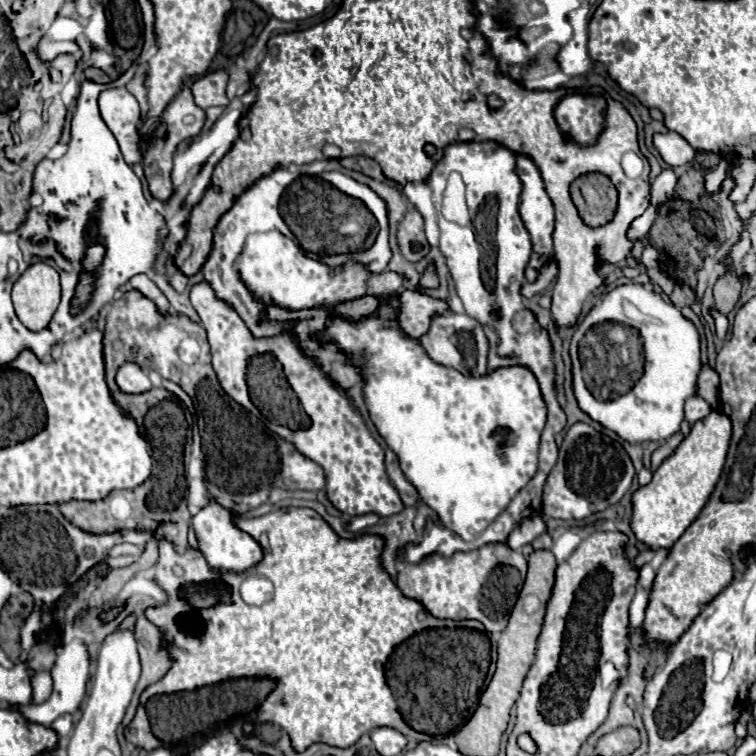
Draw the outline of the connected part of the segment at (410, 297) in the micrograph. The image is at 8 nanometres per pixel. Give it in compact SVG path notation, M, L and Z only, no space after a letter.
M404 291L400 295L398 321L400 321L402 331L408 337L418 339L428 331L432 317L438 313L444 313L446 309L448 309L448 305L440 299L432 299L428 295L414 293L414 291Z

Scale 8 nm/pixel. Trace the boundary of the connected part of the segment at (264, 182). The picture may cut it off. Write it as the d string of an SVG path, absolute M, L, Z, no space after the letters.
M276 167L270 175L264 175L260 177L254 185L250 185L236 201L234 205L230 207L230 211L226 211L216 229L214 229L214 243L212 243L212 251L204 263L204 267L200 269L202 275L204 275L204 281L214 289L216 297L226 301L242 319L244 323L248 325L250 333L256 337L256 339L264 339L264 337L274 337L282 331L286 331L286 327L290 327L292 323L280 323L277 321L268 321L268 319L260 319L262 317L262 311L264 311L264 305L254 301L252 293L246 289L246 285L240 281L238 273L236 273L236 267L234 267L234 261L238 257L238 253L242 251L244 247L244 241L250 233L266 233L270 231L272 227L274 229L280 229L284 235L292 237L290 229L286 227L286 223L282 221L280 217L280 211L278 211L278 201L280 201L280 195L284 191L284 187L288 187L288 183L292 183L292 173L286 169L286 167Z

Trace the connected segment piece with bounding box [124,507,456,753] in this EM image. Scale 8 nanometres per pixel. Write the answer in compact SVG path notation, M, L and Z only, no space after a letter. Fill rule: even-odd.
M296 507L276 509L256 519L236 517L234 523L244 533L252 535L262 545L264 551L262 561L258 561L254 567L250 567L244 573L212 571L204 555L200 555L200 549L178 551L174 543L166 539L160 541L160 559L158 559L158 571L154 575L154 581L156 583L162 581L162 587L166 589L170 601L166 605L148 607L144 615L162 631L162 639L170 643L166 651L170 655L172 665L160 681L148 685L140 695L140 707L132 723L124 731L126 739L146 751L152 751L160 745L158 739L142 739L142 707L153 696L191 691L210 683L220 683L238 677L276 681L276 687L270 691L270 695L264 699L264 703L258 709L260 711L258 721L274 723L280 729L284 729L290 737L294 751L298 753L308 749L312 743L350 747L364 733L376 727L392 727L416 741L428 739L428 735L410 729L400 717L398 705L384 679L384 663L392 653L392 649L404 639L408 639L410 635L424 631L428 627L450 627L450 625L454 627L456 623L432 617L418 601L408 599L400 593L396 583L380 565L380 553L384 541L378 535L340 539L316 511L296 509ZM248 575L262 575L272 581L272 585L276 587L272 601L260 607L242 603L238 587ZM186 583L206 587L208 601L204 605L210 607L204 605L192 607L184 599L180 599L178 591Z

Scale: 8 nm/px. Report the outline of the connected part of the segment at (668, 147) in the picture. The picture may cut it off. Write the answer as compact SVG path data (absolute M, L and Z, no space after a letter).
M656 133L654 135L654 147L658 149L658 153L662 155L662 159L676 167L676 165L684 165L688 161L694 159L696 151L678 135L678 133Z

